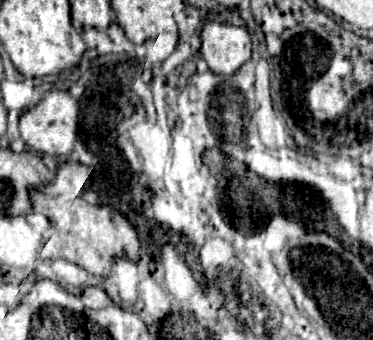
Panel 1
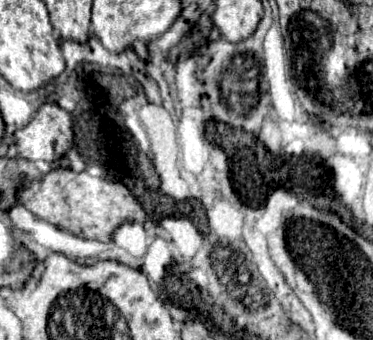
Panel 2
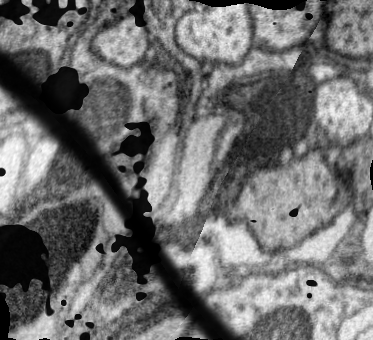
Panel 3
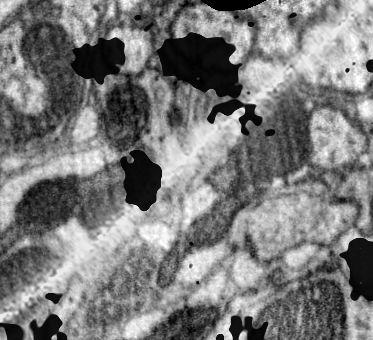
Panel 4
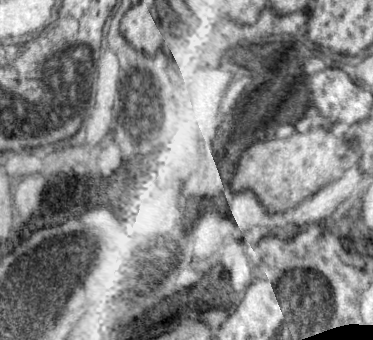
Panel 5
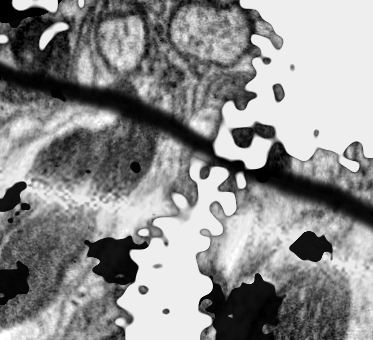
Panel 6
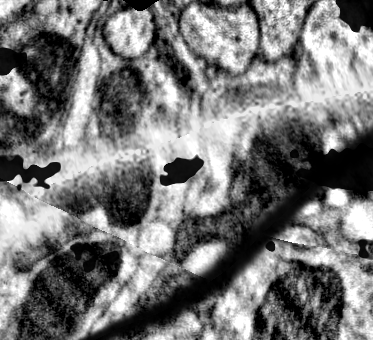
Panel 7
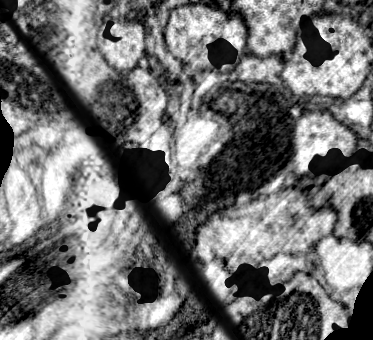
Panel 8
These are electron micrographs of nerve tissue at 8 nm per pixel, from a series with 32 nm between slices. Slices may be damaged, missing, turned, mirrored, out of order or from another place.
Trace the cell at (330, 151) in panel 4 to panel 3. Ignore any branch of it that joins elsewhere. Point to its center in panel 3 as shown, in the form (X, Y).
(340, 108)

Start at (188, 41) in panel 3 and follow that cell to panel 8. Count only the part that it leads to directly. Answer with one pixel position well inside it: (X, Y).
(203, 37)

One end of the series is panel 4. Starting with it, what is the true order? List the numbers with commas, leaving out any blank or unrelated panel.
4, 8, 1, 6, 7, 2, 5, 3

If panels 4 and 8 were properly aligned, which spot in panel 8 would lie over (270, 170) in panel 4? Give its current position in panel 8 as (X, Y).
(235, 190)

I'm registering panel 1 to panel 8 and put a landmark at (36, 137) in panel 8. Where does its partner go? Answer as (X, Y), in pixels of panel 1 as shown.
(353, 172)

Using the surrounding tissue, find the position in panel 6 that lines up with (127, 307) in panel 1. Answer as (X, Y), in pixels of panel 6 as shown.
(250, 272)

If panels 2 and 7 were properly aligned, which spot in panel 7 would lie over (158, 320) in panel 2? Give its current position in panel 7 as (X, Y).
(227, 308)

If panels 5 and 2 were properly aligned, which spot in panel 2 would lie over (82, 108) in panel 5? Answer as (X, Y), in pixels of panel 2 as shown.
(297, 80)

